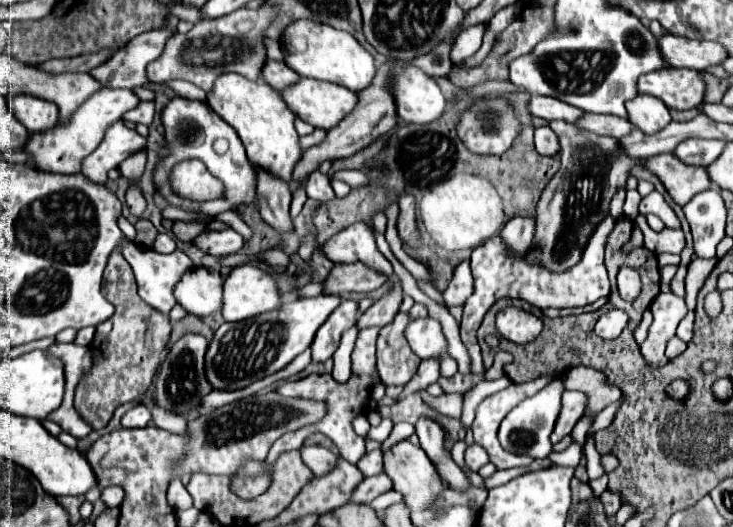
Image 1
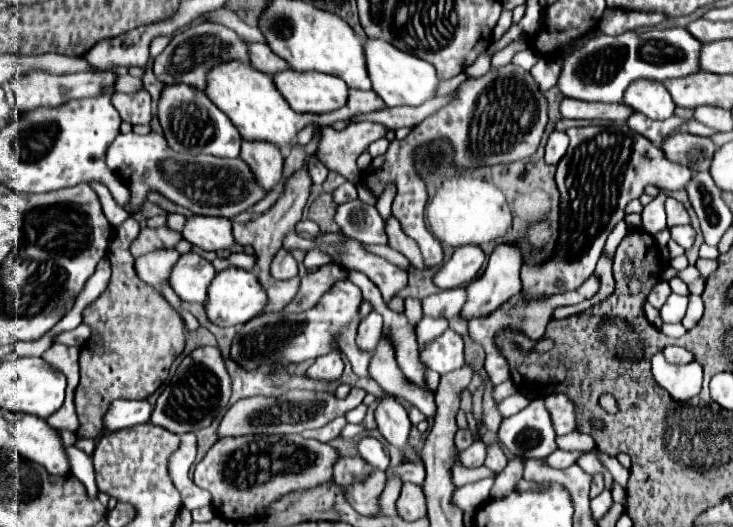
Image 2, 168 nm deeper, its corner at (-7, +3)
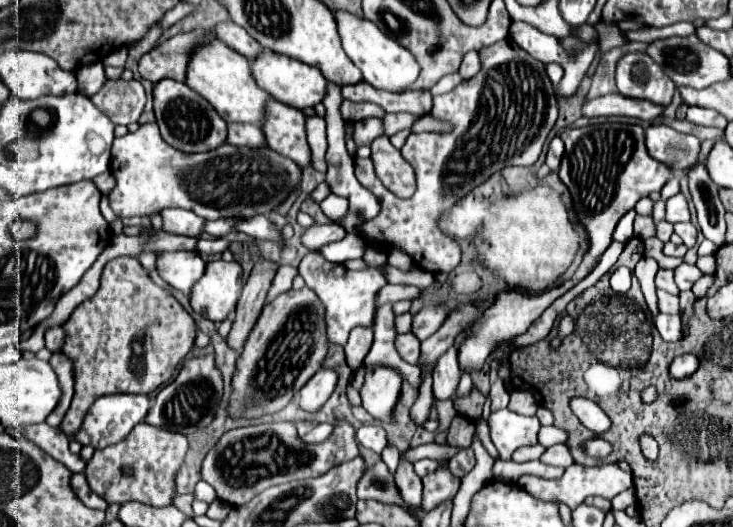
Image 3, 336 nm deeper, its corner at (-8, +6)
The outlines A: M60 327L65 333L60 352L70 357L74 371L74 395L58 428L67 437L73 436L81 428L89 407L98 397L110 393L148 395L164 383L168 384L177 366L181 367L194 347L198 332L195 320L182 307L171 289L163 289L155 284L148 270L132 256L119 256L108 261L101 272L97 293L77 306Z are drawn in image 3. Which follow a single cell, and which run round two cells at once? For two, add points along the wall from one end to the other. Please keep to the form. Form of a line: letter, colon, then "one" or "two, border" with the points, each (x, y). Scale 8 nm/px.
A: one

